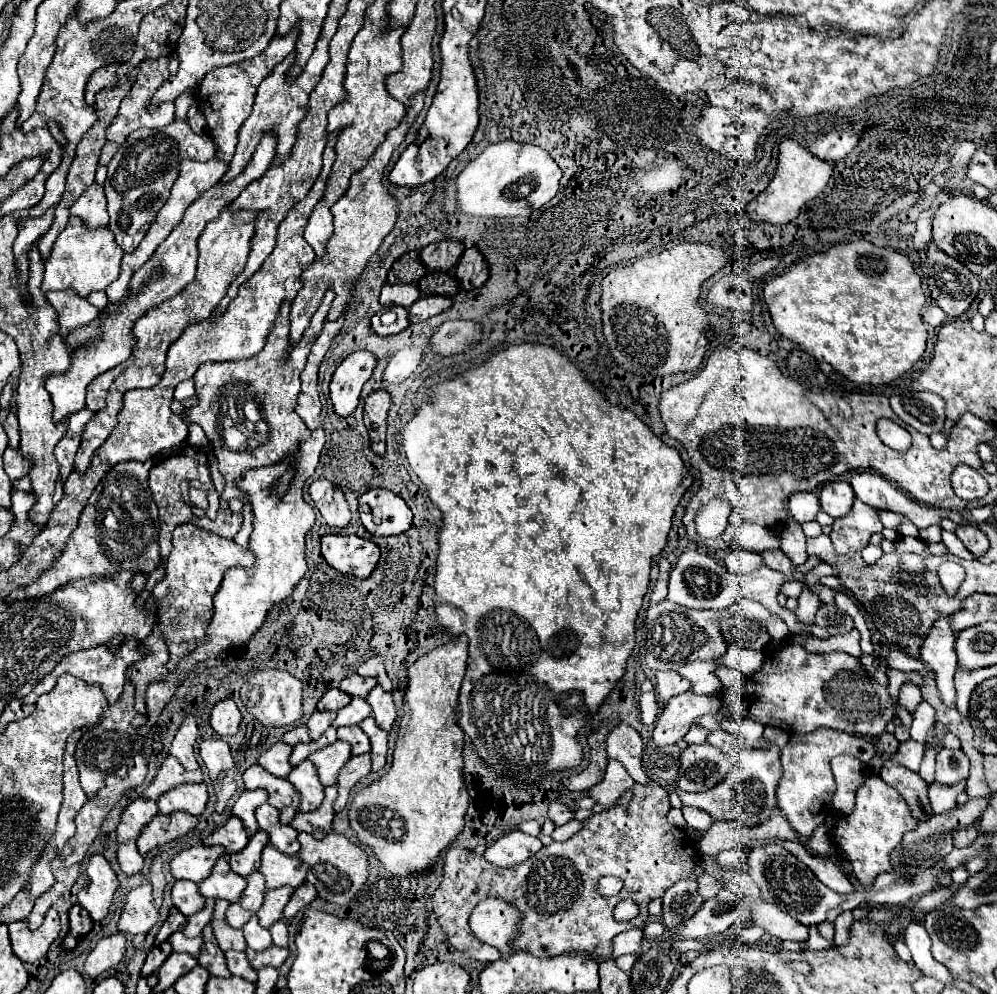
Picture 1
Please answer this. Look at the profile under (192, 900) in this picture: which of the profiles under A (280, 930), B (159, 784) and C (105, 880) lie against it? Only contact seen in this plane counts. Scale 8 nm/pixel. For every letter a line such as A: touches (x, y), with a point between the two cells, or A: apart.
A: apart
B: apart
C: apart

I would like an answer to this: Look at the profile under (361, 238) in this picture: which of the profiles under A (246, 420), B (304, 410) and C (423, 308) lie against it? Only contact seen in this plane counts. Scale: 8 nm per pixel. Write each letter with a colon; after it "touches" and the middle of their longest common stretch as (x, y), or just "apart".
A: touches (310, 317)
B: touches (334, 320)
C: apart

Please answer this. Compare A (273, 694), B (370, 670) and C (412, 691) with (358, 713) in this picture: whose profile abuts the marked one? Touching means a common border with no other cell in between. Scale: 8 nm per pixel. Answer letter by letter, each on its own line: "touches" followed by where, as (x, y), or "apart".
A: apart
B: apart
C: apart

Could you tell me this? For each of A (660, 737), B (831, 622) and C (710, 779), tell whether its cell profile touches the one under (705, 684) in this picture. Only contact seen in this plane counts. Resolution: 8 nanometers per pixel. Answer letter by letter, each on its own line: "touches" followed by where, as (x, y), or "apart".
A: touches (701, 694)
B: apart
C: apart

